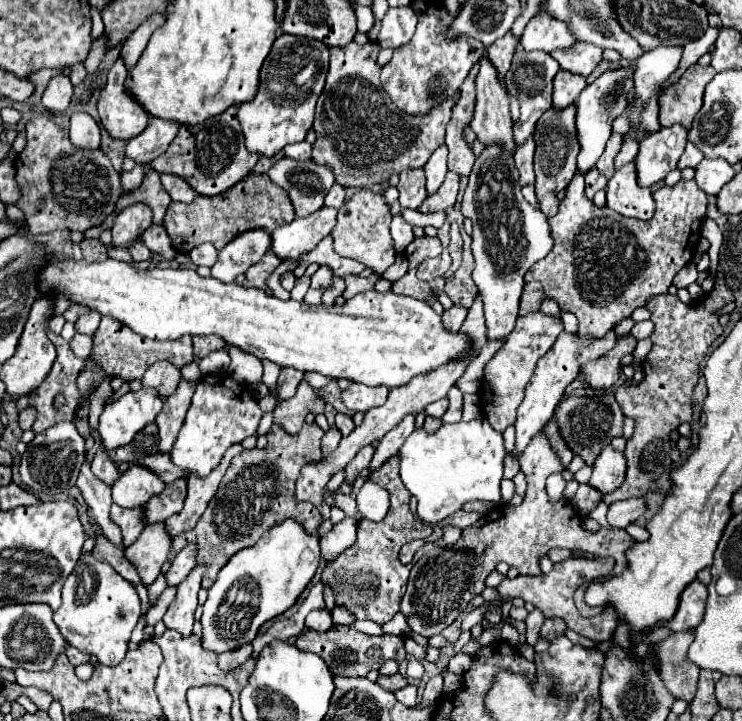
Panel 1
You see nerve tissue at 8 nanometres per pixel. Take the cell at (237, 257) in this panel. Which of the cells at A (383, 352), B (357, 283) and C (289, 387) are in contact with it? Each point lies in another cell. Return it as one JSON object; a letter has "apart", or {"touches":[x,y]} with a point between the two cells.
{"A":{"touches":[221,281]},"B":"apart","C":"apart"}

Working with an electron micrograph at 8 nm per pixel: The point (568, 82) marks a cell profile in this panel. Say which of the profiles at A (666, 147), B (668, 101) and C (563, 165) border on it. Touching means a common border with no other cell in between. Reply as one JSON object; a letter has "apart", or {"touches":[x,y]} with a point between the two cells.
{"A":"apart","B":"apart","C":{"touches":[564,107]}}

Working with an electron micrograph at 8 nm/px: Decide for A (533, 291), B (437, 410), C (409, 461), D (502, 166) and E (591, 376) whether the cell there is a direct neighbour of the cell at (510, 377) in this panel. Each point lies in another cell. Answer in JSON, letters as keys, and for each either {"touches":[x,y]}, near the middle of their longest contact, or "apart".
{"A":{"touches":[529,312]},"B":"apart","C":{"touches":[490,424]},"D":{"touches":[513,329]},"E":"apart"}

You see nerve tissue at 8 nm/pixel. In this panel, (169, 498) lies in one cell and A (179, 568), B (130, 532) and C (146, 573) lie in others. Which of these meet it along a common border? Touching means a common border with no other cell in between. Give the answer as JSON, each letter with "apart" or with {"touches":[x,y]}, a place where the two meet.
{"A":"apart","B":{"touches":[144,514]},"C":{"touches":[156,521]}}

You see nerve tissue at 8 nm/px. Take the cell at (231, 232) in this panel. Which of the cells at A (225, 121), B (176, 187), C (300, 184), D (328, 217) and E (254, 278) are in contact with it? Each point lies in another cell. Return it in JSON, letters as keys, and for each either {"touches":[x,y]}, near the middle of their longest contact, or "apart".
{"A":{"touches":[226,189]},"B":{"touches":[184,201]},"C":{"touches":[285,191]},"D":{"touches":[283,224]},"E":"apart"}

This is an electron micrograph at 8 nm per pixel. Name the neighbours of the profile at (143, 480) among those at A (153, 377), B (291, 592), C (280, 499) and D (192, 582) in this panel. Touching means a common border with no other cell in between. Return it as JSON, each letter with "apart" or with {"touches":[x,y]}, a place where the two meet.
{"A":"apart","B":"apart","C":"apart","D":"apart"}

